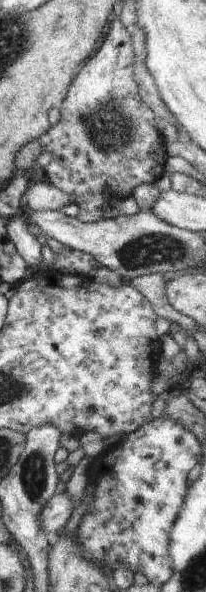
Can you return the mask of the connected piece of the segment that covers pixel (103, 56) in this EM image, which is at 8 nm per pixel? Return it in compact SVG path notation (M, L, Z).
M116 17L96 56L76 74L60 106L60 121L40 139L42 150L52 156L45 168L50 184L71 195L80 207L77 218L96 223L105 218L109 201L130 197L143 183L155 184L168 158L168 142L155 130L156 115L142 102L133 80L134 54L130 34Z

